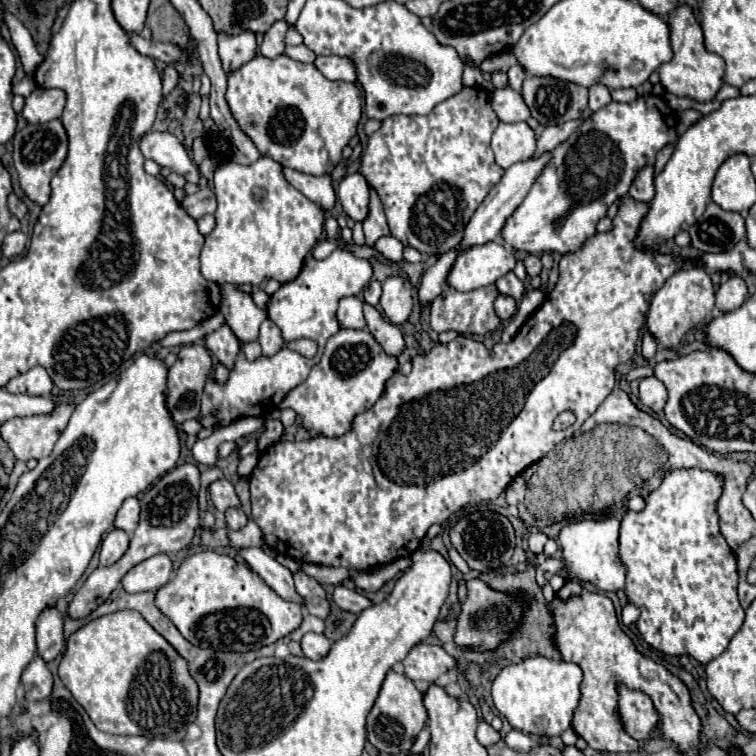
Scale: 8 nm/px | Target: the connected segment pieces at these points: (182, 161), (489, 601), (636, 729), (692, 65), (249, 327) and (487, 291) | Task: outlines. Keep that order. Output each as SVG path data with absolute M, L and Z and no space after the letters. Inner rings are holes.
M151 130L141 138L139 148L145 158L155 160L159 166L171 168L173 172L185 176L187 182L199 182L197 166L191 162L187 150L173 134Z
M479 578L469 580L467 582L467 600L461 604L461 614L457 618L457 644L463 648L473 648L473 650L491 650L499 642L509 638L509 630L521 618L521 612L523 612L521 600L513 600L507 594L491 590Z
M617 684L619 694L619 716L625 732L637 742L645 742L653 736L659 726L659 712L655 712L653 700L639 690L629 690L623 684Z
M679 6L675 12L671 12L669 18L669 28L671 28L671 48L673 48L673 58L665 64L659 66L659 76L661 84L667 92L683 98L691 98L695 102L711 102L719 88L723 86L723 76L725 76L725 62L721 56L711 54L703 46L703 32L701 26L697 24L693 12L689 6Z
M221 284L223 302L219 312L225 316L227 326L233 330L241 344L257 342L259 338L259 324L267 318L267 312L261 310L249 294L243 294L233 284Z
M445 286L443 294L431 304L431 328L435 332L457 332L457 334L479 334L485 336L487 332L493 332L501 320L497 318L493 310L493 302L499 296L495 286L483 286L473 292L457 292L451 286Z

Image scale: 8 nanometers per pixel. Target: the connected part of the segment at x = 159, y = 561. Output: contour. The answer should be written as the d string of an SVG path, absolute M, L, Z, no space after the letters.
M157 554L131 568L123 576L121 586L131 594L145 590L159 590L163 584L167 584L171 572L173 572L173 562L169 560L169 556Z

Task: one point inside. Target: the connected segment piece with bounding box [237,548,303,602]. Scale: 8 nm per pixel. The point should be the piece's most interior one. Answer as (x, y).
(278, 577)

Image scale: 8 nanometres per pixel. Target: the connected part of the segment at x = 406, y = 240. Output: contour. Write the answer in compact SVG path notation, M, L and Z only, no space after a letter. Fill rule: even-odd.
M463 88L427 116L391 116L371 134L359 172L375 188L389 230L403 246L439 256L461 242L465 224L503 176L489 148L497 124L489 96L479 88Z

